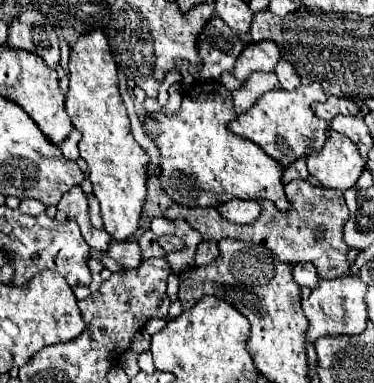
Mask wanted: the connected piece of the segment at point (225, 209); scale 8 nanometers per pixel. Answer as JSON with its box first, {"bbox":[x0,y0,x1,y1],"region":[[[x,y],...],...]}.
{"bbox":[218,197,260,225],"region":[[[232,197],[230,201],[226,201],[218,207],[218,213],[230,223],[252,225],[252,221],[256,221],[256,217],[260,215],[260,203],[240,199],[240,197]]]}

